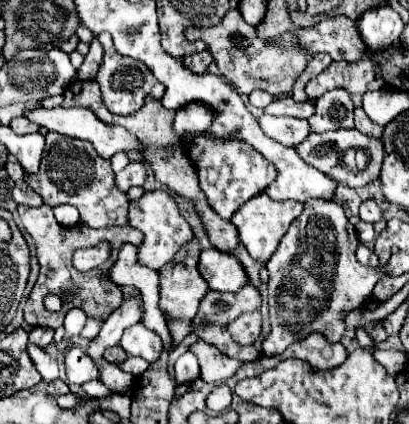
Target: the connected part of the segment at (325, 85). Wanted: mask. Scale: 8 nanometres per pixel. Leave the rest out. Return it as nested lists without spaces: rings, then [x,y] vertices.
[[[364,55],[356,63],[332,63],[324,73],[306,85],[308,97],[314,101],[330,89],[346,89],[348,93],[366,93],[384,87],[382,69],[372,57]]]

